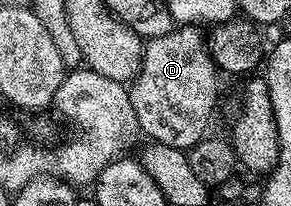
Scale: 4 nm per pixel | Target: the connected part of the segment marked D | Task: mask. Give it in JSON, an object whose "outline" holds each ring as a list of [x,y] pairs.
{"outline":[[[181,24],[167,36],[150,38],[144,43],[145,55],[141,61],[141,71],[128,87],[131,108],[135,108],[135,120],[139,120],[141,134],[146,139],[167,144],[188,152],[195,143],[206,137],[213,109],[217,106],[217,78],[219,71],[209,55],[207,34],[200,25]]]}

